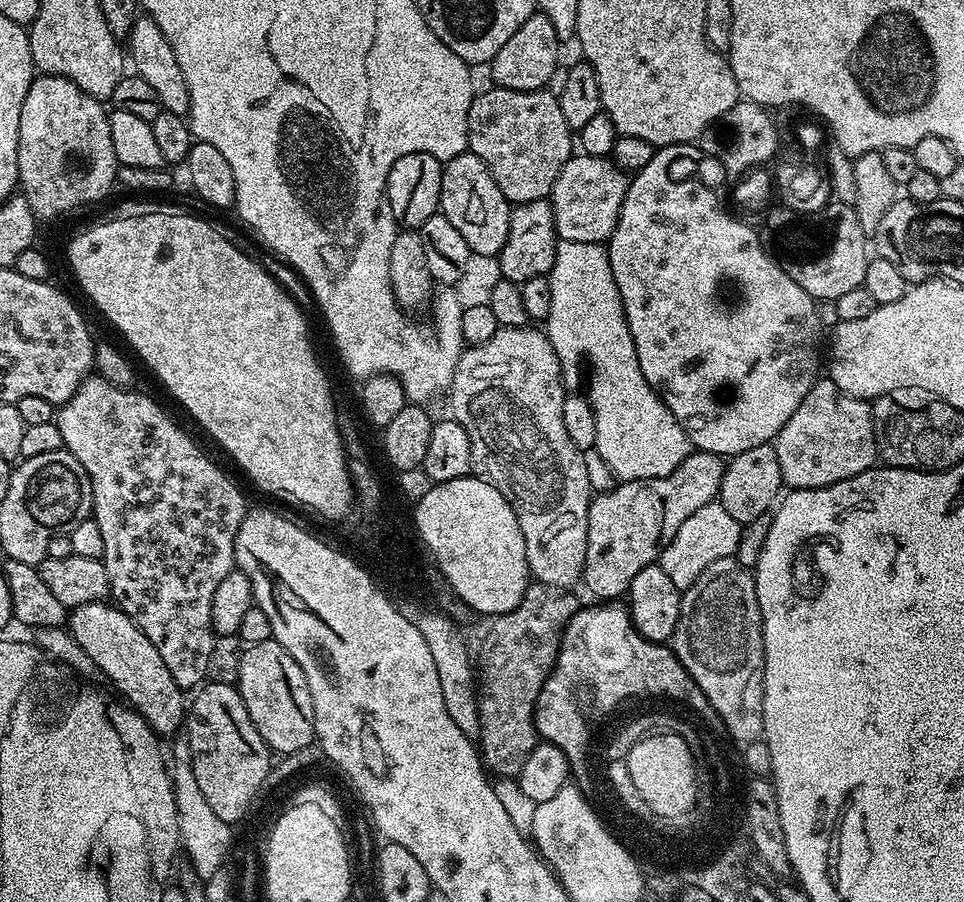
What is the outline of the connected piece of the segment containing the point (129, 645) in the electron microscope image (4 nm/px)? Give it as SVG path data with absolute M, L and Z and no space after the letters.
M115 603L77 604L71 609L66 627L69 632L74 634L74 638L78 638L82 650L86 650L86 654L90 654L90 658L94 658L94 662L98 662L98 666L104 671L105 681L109 685L112 683L128 699L125 701L130 707L138 714L142 714L142 718L146 718L146 722L154 729L157 736L172 738L185 727L185 689L178 687L174 678L170 678L170 670L166 670L166 662L162 662L162 657L158 655L158 650L154 650L150 638L146 638L146 634L142 634L142 630L138 630L138 626L122 609L117 608Z

